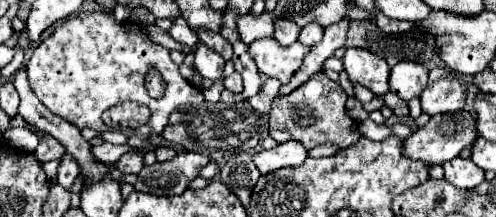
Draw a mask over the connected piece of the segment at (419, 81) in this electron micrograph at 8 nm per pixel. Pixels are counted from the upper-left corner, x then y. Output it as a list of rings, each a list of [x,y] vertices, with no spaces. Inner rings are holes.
[[[398,63],[390,73],[390,89],[400,95],[404,101],[420,97],[428,83],[428,69],[418,63]]]

